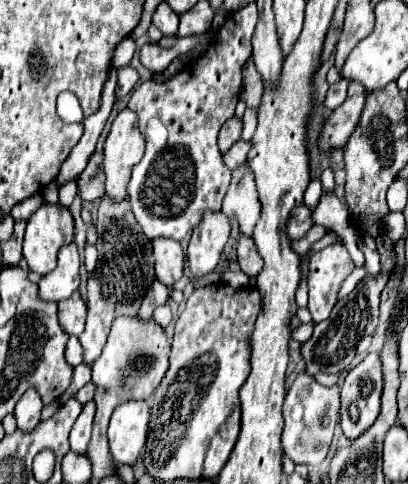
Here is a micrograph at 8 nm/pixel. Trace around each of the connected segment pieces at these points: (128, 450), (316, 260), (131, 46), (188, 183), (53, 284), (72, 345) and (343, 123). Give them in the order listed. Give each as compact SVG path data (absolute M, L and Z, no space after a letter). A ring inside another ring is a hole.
M123 402L115 408L107 438L109 450L117 464L133 466L139 458L149 430L149 404L147 402Z
M335 242L321 252L309 252L309 312L313 322L329 318L337 302L343 280L353 272L353 260L343 242Z
M121 40L121 44L117 44L117 48L113 50L113 60L111 64L115 68L121 68L121 66L127 66L129 60L133 58L133 52L135 52L135 42L133 40Z
M247 4L233 12L231 18L233 32L227 40L219 38L209 44L199 60L187 64L167 82L155 82L153 78L143 82L129 100L129 108L135 108L139 116L139 130L147 140L147 150L143 160L133 166L127 196L149 240L159 236L181 240L191 234L205 212L221 210L221 200L231 184L231 170L221 160L217 134L223 122L235 114L241 94L241 72L251 56L257 6ZM149 124L161 124L165 138Z
M71 242L59 250L57 268L45 274L39 282L39 296L47 302L59 302L69 298L79 288L79 250L77 244Z
M71 336L71 338L69 338L69 342L67 342L65 358L67 358L67 364L69 364L69 366L73 366L73 368L81 364L81 344L79 344L79 340L77 340L75 336Z
M351 80L347 100L337 110L333 110L333 114L329 116L329 120L325 122L325 128L321 132L319 146L323 150L343 148L347 144L349 136L355 132L355 128L359 124L359 116L365 108L365 98L367 98L365 88L361 88L361 84L357 84L357 80Z

